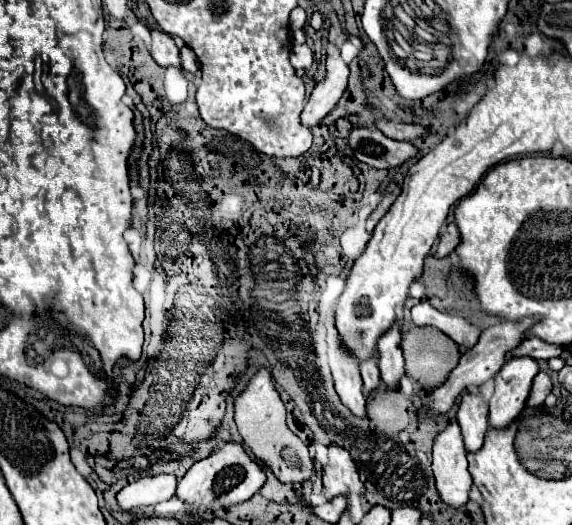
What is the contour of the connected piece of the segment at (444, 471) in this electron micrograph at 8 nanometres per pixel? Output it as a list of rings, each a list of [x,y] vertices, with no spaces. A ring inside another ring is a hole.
[[[450,421],[436,435],[432,471],[442,501],[454,509],[466,505],[472,475],[468,471],[464,439],[458,421]]]

